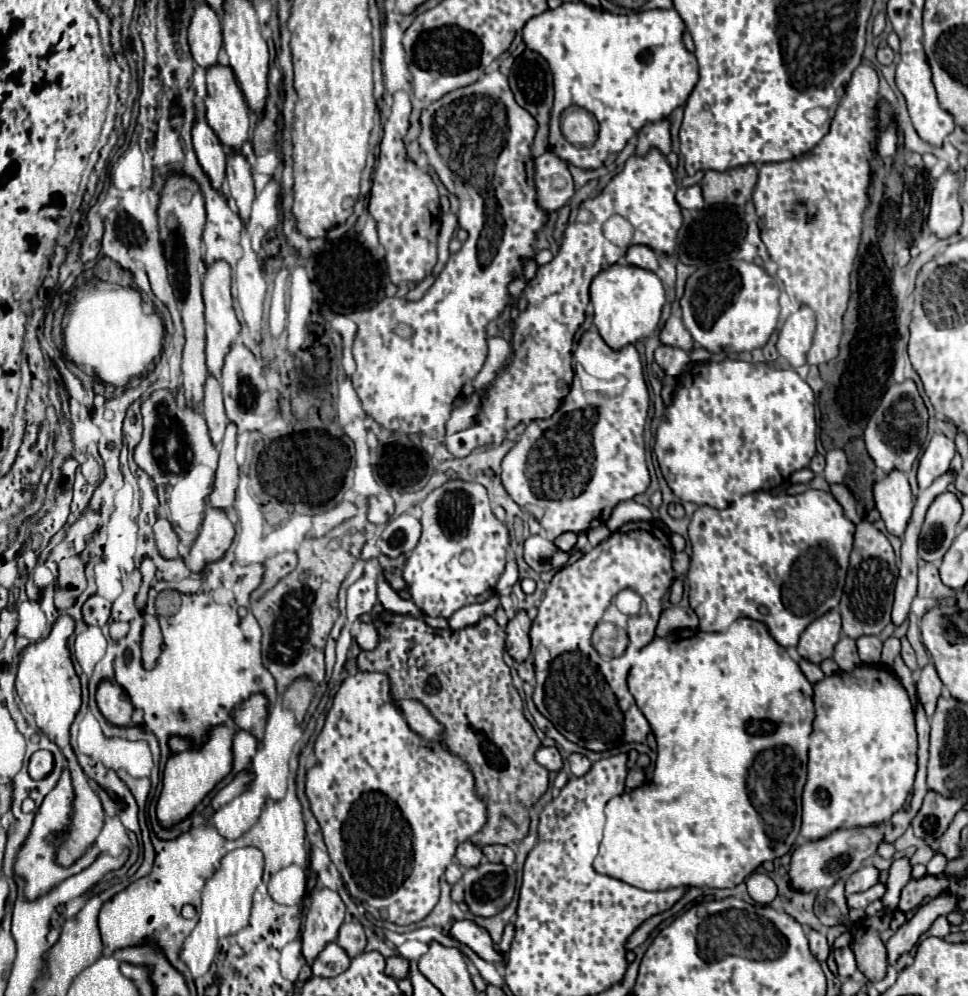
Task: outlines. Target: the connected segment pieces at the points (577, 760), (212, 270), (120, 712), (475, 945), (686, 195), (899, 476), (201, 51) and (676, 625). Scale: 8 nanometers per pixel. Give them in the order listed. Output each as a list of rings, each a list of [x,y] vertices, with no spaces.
[[[572,753],[572,755],[568,757],[568,767],[570,767],[570,773],[572,773],[572,775],[580,777],[580,775],[584,775],[584,773],[592,767],[592,763],[590,763],[588,757],[584,757],[584,755],[580,755],[580,753]]]
[[[216,261],[214,265],[206,267],[204,281],[202,281],[202,295],[206,305],[206,365],[208,371],[220,379],[220,369],[230,345],[240,335],[240,323],[236,319],[232,307],[232,293],[230,293],[230,265],[226,261]]]
[[[102,679],[98,683],[96,703],[98,703],[98,709],[102,711],[102,715],[110,723],[114,723],[114,725],[130,725],[134,705],[132,705],[128,693],[118,683]]]
[[[456,921],[452,925],[452,937],[458,939],[460,943],[468,945],[484,961],[502,963],[506,959],[506,955],[502,951],[494,949],[490,933],[486,933],[486,929],[478,927],[474,921]]]
[[[692,185],[692,187],[680,187],[676,193],[676,203],[682,209],[702,209],[704,207],[704,199],[702,199],[702,189],[700,185]]]
[[[896,469],[890,471],[872,485],[872,493],[874,493],[876,509],[880,511],[880,517],[886,523],[886,529],[892,535],[900,537],[910,521],[914,507],[906,475]]]
[[[194,1],[194,13],[188,27],[188,45],[192,57],[204,69],[218,63],[218,51],[222,47],[220,17],[206,1]]]
[[[676,605],[676,607],[662,611],[660,623],[656,627],[656,637],[666,637],[674,629],[696,629],[696,627],[698,627],[696,613],[690,607],[684,609],[684,607]]]

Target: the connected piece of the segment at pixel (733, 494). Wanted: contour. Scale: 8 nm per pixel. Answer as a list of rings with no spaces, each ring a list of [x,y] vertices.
[[[724,359],[720,363],[702,363],[702,365],[692,363],[688,367],[688,371],[684,375],[680,375],[680,389],[674,393],[674,399],[666,409],[666,419],[656,429],[654,453],[658,457],[658,465],[662,467],[662,473],[666,477],[668,487],[682,501],[692,501],[696,505],[710,505],[710,507],[716,507],[716,509],[724,509],[740,495],[754,493],[754,491],[760,491],[760,489],[768,491],[768,489],[774,489],[778,485],[782,485],[784,481],[788,481],[788,477],[794,471],[808,467],[810,459],[816,453],[814,403],[816,403],[816,399],[814,399],[812,389],[808,387],[808,383],[804,379],[800,379],[800,375],[794,369],[772,369],[766,363],[744,363],[744,361],[730,361],[730,359]]]

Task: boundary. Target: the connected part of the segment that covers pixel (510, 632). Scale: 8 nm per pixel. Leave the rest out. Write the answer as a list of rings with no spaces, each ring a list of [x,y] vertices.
[[[520,610],[514,619],[506,625],[506,651],[517,662],[523,662],[530,657],[531,644],[529,632],[532,621],[526,611]]]

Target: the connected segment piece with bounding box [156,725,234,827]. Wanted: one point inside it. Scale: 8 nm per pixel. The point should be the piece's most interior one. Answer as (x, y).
(191, 774)

